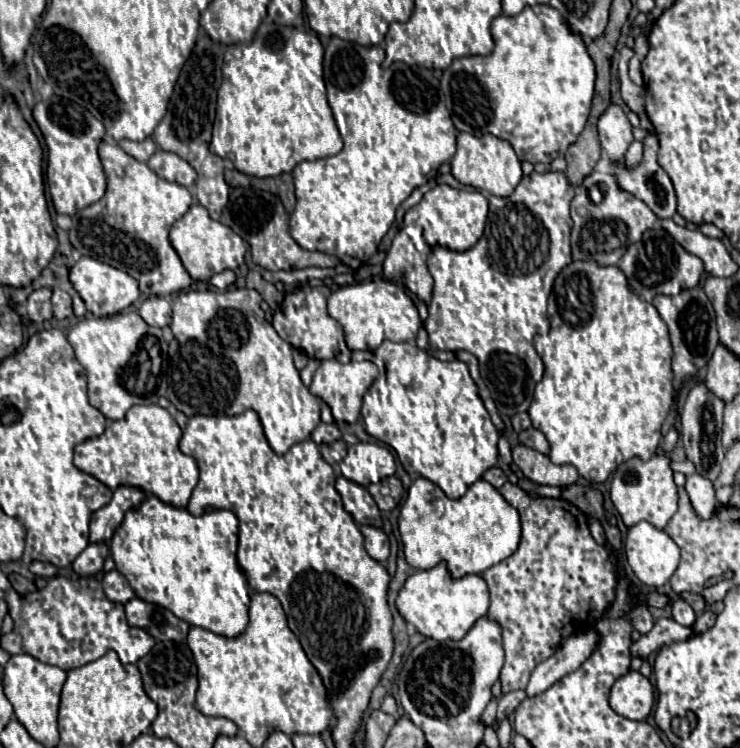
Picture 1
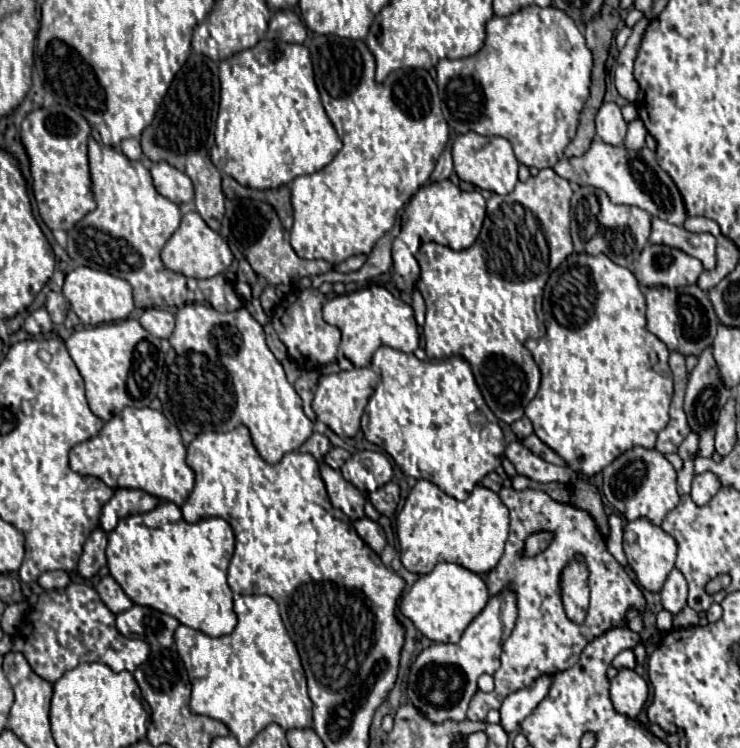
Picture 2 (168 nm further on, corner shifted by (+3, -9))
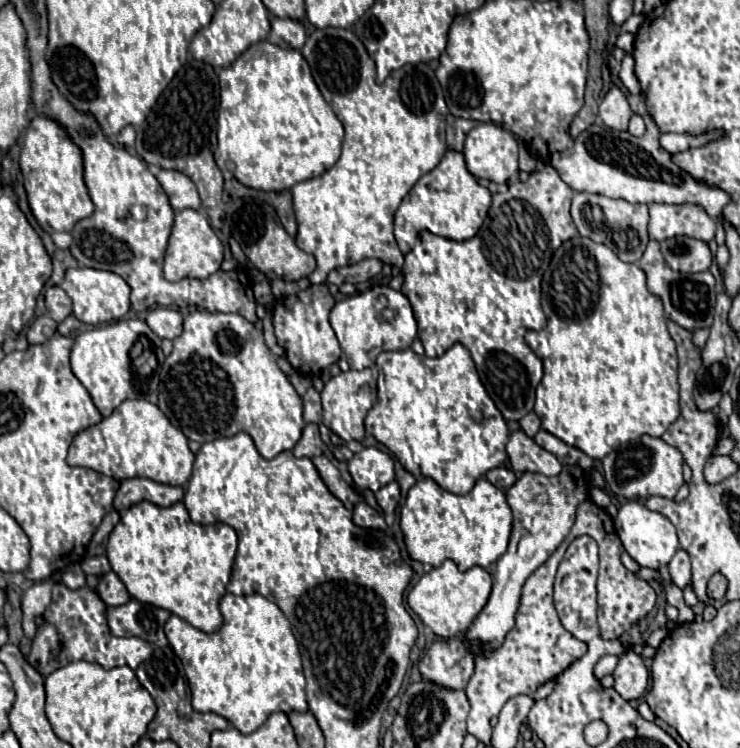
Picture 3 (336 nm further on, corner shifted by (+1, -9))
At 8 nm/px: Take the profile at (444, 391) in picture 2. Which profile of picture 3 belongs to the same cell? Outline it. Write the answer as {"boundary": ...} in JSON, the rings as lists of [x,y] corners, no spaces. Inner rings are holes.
{"boundary":[[[455,343],[441,357],[435,359],[421,357],[411,349],[385,351],[377,357],[376,365],[379,371],[377,401],[365,418],[365,430],[379,443],[383,443],[409,473],[413,473],[415,477],[417,475],[431,477],[445,491],[451,491],[455,495],[467,495],[477,479],[481,479],[489,469],[505,463],[507,459],[505,445],[509,439],[507,423],[499,409],[495,407],[493,399],[487,395],[477,375],[471,353],[461,343]]]}

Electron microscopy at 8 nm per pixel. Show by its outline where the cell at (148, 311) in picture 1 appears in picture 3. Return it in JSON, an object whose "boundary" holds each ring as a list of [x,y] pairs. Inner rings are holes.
{"boundary":[[[153,309],[147,315],[147,325],[163,339],[175,339],[183,331],[183,315],[173,309]]]}

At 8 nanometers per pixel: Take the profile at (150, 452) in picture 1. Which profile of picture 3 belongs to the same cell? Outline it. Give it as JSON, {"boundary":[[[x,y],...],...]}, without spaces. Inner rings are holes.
{"boundary":[[[145,399],[123,401],[101,423],[79,431],[69,447],[67,463],[87,467],[117,481],[149,477],[167,485],[185,485],[191,477],[195,455],[189,451],[187,437],[169,423],[163,411]]]}

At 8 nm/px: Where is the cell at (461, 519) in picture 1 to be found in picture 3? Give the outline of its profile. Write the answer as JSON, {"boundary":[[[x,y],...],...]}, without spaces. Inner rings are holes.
{"boundary":[[[423,477],[409,489],[405,505],[401,507],[401,529],[405,535],[405,545],[407,545],[409,555],[421,561],[423,565],[433,565],[433,567],[439,567],[443,561],[451,559],[461,571],[467,571],[475,565],[487,567],[493,561],[497,561],[507,551],[507,543],[511,535],[511,521],[513,521],[511,507],[503,491],[491,485],[485,477],[481,477],[467,495],[449,493],[441,489],[433,479]]]}

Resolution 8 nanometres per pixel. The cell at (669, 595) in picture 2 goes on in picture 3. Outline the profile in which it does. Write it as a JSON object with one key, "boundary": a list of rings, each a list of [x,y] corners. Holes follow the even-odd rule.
{"boundary":[[[679,549],[679,551],[673,555],[673,559],[671,559],[671,563],[669,563],[669,571],[671,571],[673,583],[675,583],[679,589],[683,589],[685,585],[691,583],[691,563],[689,563],[689,555],[687,555],[683,549]]]}

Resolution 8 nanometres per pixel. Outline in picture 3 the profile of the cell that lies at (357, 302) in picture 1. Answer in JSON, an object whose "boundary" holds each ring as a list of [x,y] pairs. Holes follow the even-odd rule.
{"boundary":[[[375,285],[336,301],[331,311],[331,327],[335,329],[335,335],[351,369],[373,367],[381,351],[409,349],[417,337],[417,321],[413,317],[409,299],[385,285]]]}

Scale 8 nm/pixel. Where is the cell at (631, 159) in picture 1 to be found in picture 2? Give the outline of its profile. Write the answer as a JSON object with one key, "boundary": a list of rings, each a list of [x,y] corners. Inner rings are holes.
{"boundary":[[[641,119],[631,121],[627,137],[625,137],[625,147],[633,149],[633,151],[639,151],[641,147],[645,147],[645,135],[647,135],[647,129],[643,127],[643,121]]]}

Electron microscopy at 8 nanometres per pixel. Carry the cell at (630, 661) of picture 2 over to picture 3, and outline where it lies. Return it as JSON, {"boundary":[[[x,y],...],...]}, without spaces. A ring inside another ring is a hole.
{"boundary":[[[605,655],[605,657],[601,657],[601,659],[597,661],[597,665],[595,665],[595,677],[601,679],[601,677],[605,677],[605,675],[611,675],[611,673],[615,671],[617,661],[619,661],[619,657],[615,657],[615,655]]]}

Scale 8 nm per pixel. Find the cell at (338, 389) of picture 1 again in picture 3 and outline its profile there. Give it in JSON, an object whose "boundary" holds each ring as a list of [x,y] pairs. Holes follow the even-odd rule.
{"boundary":[[[367,367],[363,371],[349,369],[347,373],[339,373],[321,391],[323,425],[329,427],[333,433],[337,433],[347,443],[349,441],[363,441],[363,437],[365,437],[363,421],[365,421],[367,411],[373,407],[375,399],[377,399],[377,369]]]}

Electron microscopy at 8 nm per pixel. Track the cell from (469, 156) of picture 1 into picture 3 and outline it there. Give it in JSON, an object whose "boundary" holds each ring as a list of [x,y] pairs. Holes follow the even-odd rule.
{"boundary":[[[481,123],[469,131],[463,155],[467,169],[477,179],[505,183],[519,171],[515,137],[491,123]]]}

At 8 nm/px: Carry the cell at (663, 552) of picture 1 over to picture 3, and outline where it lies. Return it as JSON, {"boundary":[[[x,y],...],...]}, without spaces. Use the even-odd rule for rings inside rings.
{"boundary":[[[627,501],[625,505],[621,505],[617,511],[617,517],[615,517],[615,529],[625,545],[625,551],[641,567],[661,569],[671,561],[671,557],[679,549],[677,531],[673,527],[673,523],[665,515],[659,515],[657,511],[649,511],[643,501]]]}

